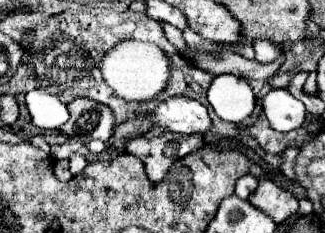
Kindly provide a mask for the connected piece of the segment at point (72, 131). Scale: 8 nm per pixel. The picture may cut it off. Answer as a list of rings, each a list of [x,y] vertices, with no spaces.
[[[79,98],[73,100],[69,106],[69,120],[59,128],[65,136],[75,138],[83,144],[99,138],[103,142],[107,142],[113,134],[113,112],[95,102],[95,100],[87,100],[87,98]]]

